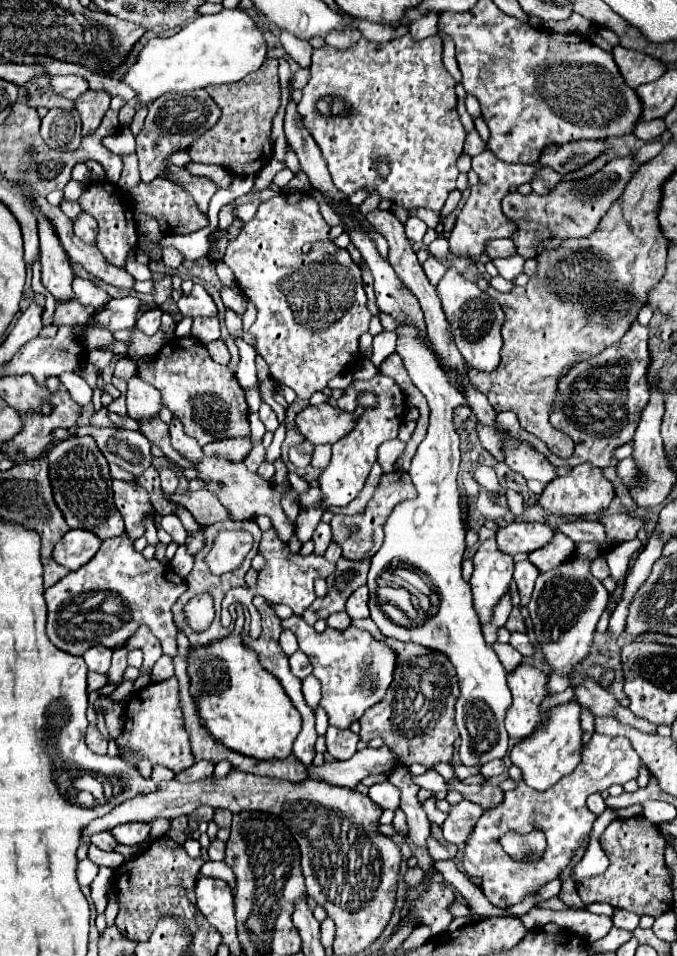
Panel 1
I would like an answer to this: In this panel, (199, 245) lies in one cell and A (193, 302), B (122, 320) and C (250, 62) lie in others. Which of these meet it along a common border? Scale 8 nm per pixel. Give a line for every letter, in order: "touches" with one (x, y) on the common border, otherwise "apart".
A: apart
B: apart
C: apart

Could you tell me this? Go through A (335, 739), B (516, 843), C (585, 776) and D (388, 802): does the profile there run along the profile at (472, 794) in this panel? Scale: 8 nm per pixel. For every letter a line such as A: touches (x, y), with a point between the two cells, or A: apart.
A: apart
B: apart
C: touches (498, 805)
D: apart

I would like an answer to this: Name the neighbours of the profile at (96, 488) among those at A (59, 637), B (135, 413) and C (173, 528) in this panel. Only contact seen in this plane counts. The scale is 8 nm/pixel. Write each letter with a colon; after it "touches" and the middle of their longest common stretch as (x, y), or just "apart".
A: touches (113, 536)
B: apart
C: apart

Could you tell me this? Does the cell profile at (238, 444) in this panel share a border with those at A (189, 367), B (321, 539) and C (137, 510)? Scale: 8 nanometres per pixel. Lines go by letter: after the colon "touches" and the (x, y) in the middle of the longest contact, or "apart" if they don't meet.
A: touches (226, 439)
B: apart
C: apart

